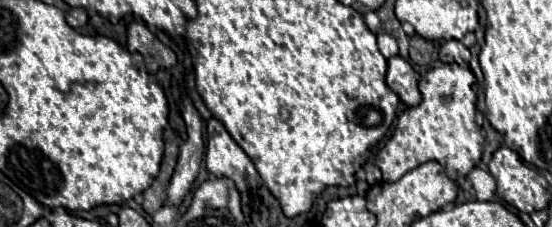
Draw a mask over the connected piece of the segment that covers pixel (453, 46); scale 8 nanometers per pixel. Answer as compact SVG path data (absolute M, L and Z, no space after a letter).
M449 40L441 45L439 60L443 63L466 64L471 58L471 53L459 40Z

